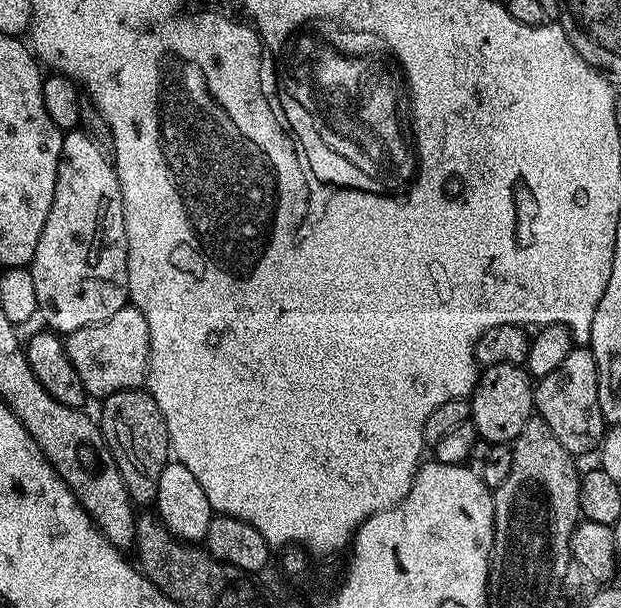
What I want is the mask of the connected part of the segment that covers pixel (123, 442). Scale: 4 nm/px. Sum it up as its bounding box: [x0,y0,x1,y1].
[100,389,172,505]

